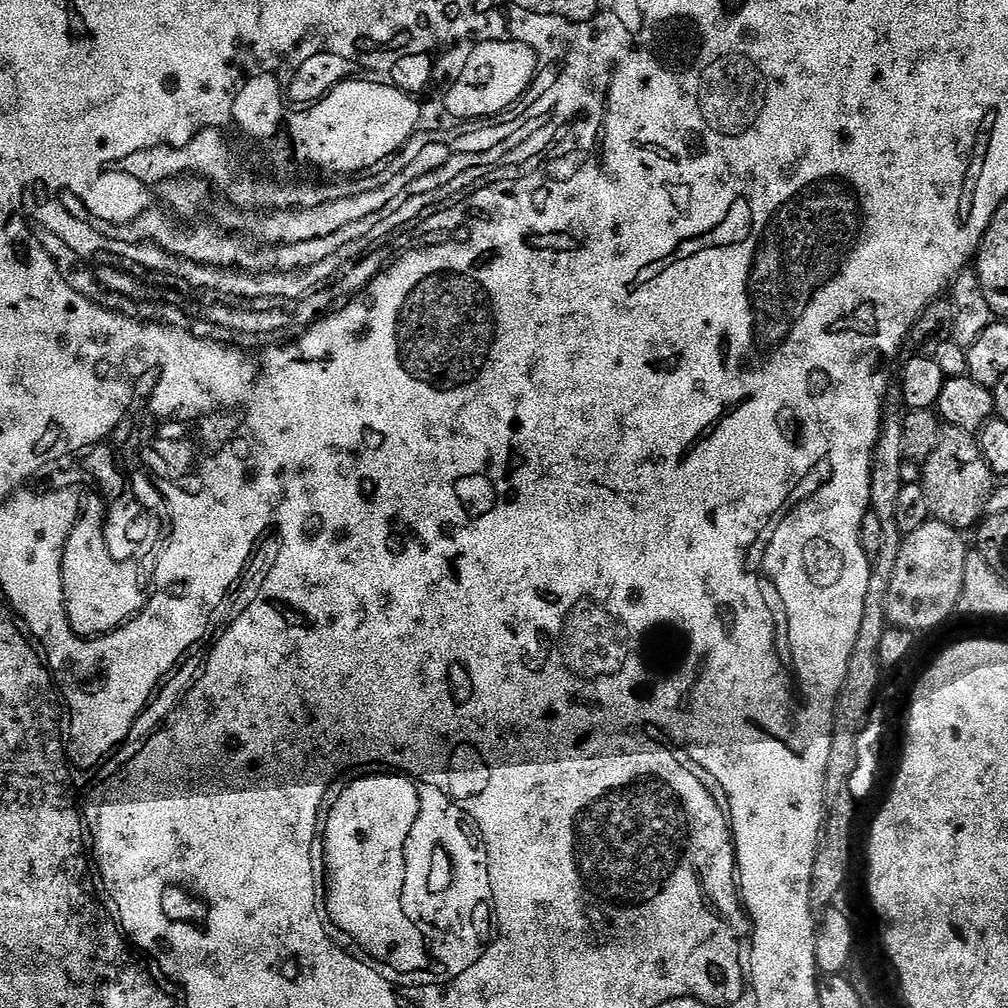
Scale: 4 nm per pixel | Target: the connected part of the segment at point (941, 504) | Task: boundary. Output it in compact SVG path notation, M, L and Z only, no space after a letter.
M949 427L936 448L922 464L922 483L935 519L951 528L972 528L988 511L988 500L994 491L994 473L980 453L977 437L961 428Z

